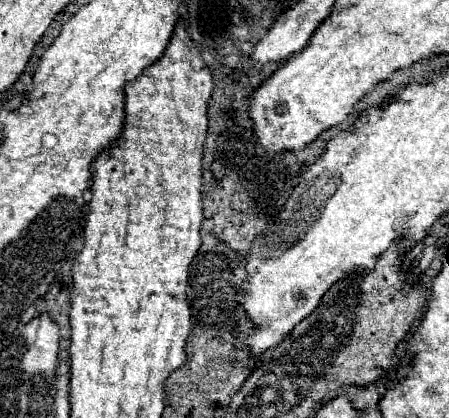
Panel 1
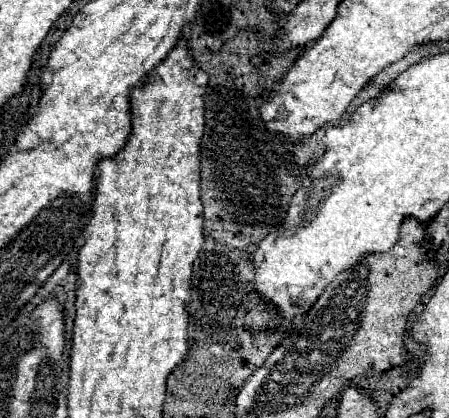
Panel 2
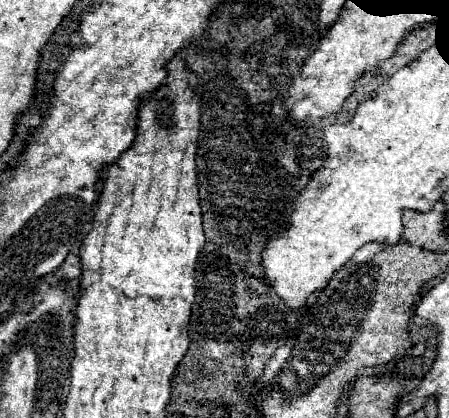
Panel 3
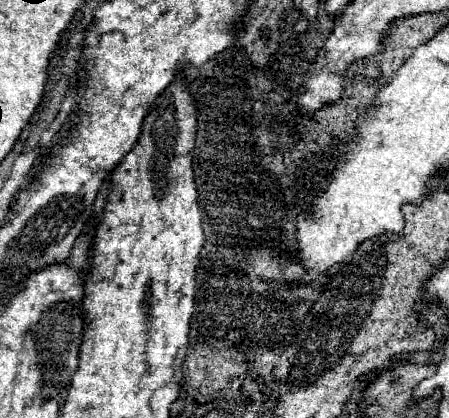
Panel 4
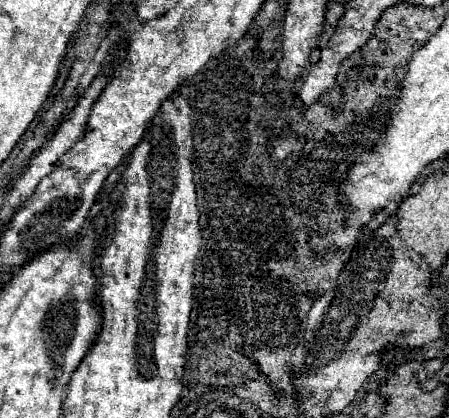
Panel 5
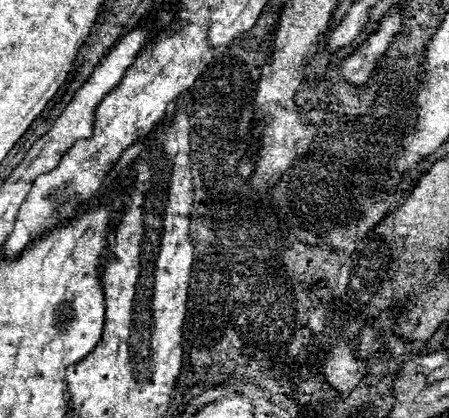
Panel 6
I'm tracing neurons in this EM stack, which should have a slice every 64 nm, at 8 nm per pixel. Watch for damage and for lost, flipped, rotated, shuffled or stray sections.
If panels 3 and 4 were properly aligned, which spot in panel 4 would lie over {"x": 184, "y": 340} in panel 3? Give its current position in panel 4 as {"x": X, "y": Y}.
{"x": 184, "y": 340}

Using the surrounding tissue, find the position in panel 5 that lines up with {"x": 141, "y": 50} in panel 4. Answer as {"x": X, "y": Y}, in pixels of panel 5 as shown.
{"x": 141, "y": 50}

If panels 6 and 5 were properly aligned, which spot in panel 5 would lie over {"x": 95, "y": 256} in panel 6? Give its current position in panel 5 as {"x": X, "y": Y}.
{"x": 96, "y": 254}

